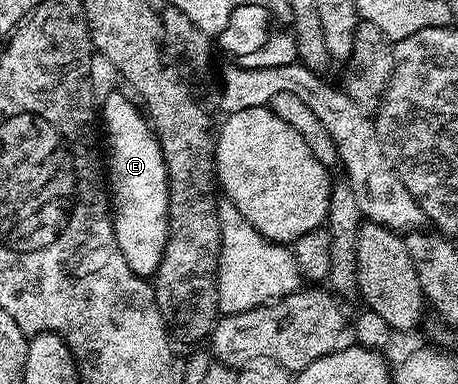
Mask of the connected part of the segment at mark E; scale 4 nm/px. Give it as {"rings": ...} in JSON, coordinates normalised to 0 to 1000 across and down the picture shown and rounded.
{"rings":[[[240,240],[231,263],[218,271],[218,323],[231,331],[227,365],[240,372],[240,417],[236,406],[236,510],[245,523],[249,607],[262,641],[262,661],[271,661],[271,682],[288,693],[301,719],[334,721],[349,693],[349,672],[362,638],[362,560],[367,557],[367,464],[354,393],[345,378],[328,315],[312,284],[282,247],[266,240]]]}

